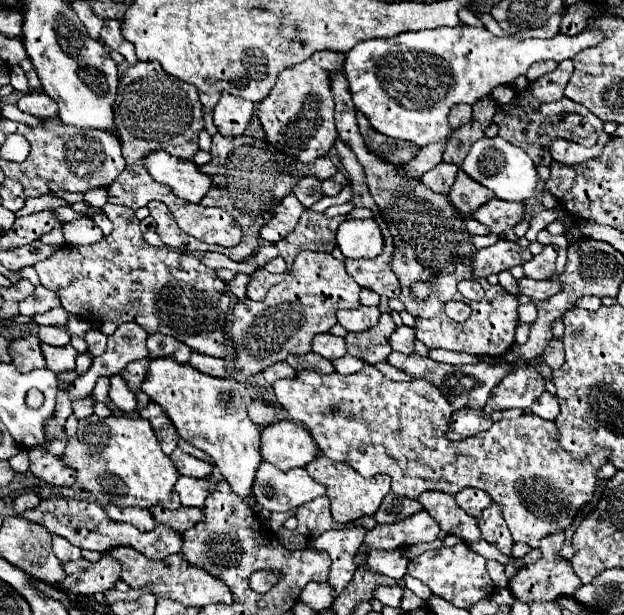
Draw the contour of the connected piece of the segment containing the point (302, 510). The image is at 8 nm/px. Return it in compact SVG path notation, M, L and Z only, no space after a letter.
M326 496L302 504L296 510L296 518L298 518L298 530L308 530L308 536L314 538L318 538L322 532L342 528L342 524L334 522L330 514L330 500Z

